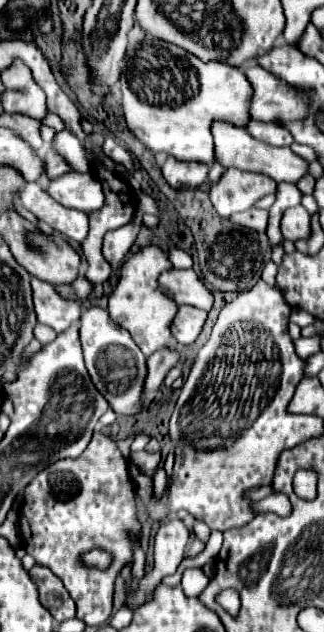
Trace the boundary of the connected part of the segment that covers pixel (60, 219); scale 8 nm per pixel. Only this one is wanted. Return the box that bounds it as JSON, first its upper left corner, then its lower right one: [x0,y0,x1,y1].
[21,183,89,241]

